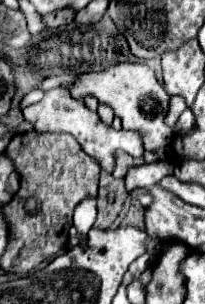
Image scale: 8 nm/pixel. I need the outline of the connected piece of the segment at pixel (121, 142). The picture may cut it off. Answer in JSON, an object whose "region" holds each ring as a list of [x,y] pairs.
{"region":[[[52,88],[52,90],[46,90],[44,98],[34,104],[34,106],[28,106],[24,110],[24,118],[28,122],[36,122],[38,120],[38,132],[54,132],[54,134],[72,134],[78,144],[82,146],[82,150],[92,156],[94,160],[98,160],[100,168],[106,170],[108,174],[114,172],[114,166],[116,166],[116,152],[126,152],[130,154],[132,158],[140,158],[142,152],[144,152],[144,146],[142,146],[142,140],[138,134],[134,134],[132,130],[114,130],[112,126],[106,126],[100,116],[92,110],[88,110],[84,106],[82,100],[76,100],[70,96],[70,92],[66,88]]]}

